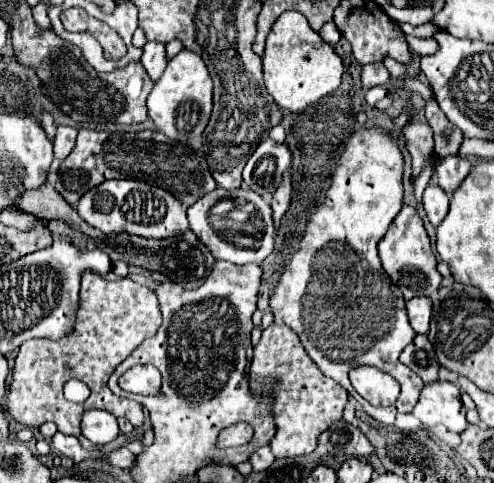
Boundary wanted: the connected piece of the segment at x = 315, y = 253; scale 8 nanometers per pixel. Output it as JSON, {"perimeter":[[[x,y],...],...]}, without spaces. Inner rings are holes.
{"perimeter":[[[369,127],[359,129],[347,139],[343,155],[339,157],[339,165],[335,173],[331,175],[331,187],[327,189],[327,195],[321,205],[317,205],[315,213],[309,217],[307,227],[301,235],[301,245],[285,265],[285,273],[281,275],[269,305],[277,321],[283,321],[289,325],[301,339],[307,355],[319,365],[321,373],[325,377],[335,379],[341,387],[345,387],[381,425],[393,425],[397,413],[411,413],[419,393],[423,389],[423,381],[415,371],[405,367],[399,361],[401,351],[413,341],[415,331],[409,325],[407,313],[405,313],[405,299],[399,291],[399,287],[393,287],[389,275],[383,271],[379,255],[377,255],[377,243],[397,217],[397,213],[403,207],[403,153],[397,145],[397,141],[383,129],[383,127]],[[357,365],[373,365],[389,375],[393,375],[401,383],[401,395],[395,405],[387,409],[373,407],[371,403],[365,403],[363,397],[357,395],[349,381],[349,371]]]}

